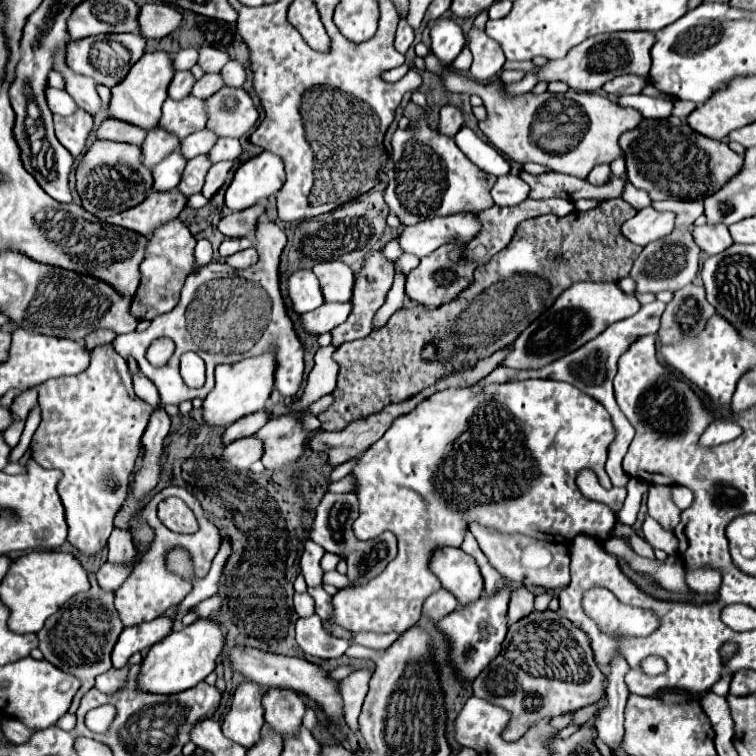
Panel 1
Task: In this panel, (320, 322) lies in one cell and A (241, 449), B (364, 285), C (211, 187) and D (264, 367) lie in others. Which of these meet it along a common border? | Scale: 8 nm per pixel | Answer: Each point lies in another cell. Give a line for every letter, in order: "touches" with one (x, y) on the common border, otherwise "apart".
A: apart
B: touches (347, 316)
C: apart
D: apart

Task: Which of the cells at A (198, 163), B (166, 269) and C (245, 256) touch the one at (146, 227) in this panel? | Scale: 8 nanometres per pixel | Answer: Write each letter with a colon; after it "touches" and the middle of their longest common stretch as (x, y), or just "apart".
A: touches (181, 192)
B: touches (161, 224)
C: apart

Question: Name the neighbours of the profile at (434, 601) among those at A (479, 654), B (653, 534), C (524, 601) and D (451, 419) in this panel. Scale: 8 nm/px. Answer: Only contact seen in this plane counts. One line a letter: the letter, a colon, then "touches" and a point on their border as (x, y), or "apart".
A: touches (447, 614)
B: apart
C: apart
D: touches (426, 599)

